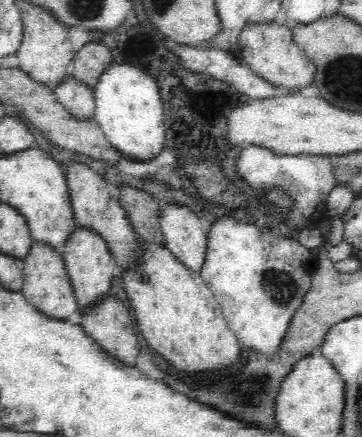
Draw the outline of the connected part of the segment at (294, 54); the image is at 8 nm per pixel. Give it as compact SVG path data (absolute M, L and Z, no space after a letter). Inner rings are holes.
M276 23L249 25L239 35L239 53L246 64L258 77L267 81L271 87L283 91L301 91L305 87L315 87L315 64L295 45L290 25Z

